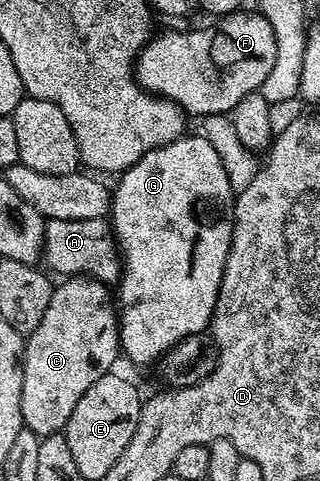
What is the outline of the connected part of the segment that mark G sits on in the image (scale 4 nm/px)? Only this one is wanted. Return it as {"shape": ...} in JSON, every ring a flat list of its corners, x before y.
{"shape":[[183,136,174,142,164,144,152,152,144,152,136,164,132,164,128,169,123,170,117,179,118,187,115,185,112,190,112,201,110,203,109,221,116,239,117,249,120,251,120,281,116,286,116,306,120,325,118,327,118,340,121,349,138,366,146,366,157,363,162,355,174,347,177,342,184,340,193,334,203,333,209,327,210,317,214,315,216,300,220,292,220,284,224,276,224,266,228,260,228,252,232,244,232,232,234,231,234,200,236,191,225,172,224,163,220,160,220,155,216,148,203,136,189,138]]}

